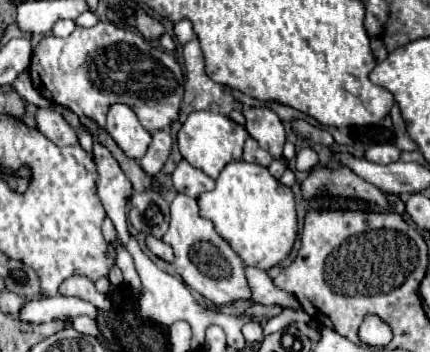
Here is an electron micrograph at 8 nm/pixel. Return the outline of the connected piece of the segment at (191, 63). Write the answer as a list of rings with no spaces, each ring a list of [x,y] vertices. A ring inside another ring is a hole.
[[[193,37],[185,47],[183,47],[183,59],[185,59],[185,69],[187,69],[187,87],[193,93],[193,103],[191,109],[199,111],[199,109],[209,109],[211,105],[223,105],[225,101],[239,101],[245,103],[249,101],[243,93],[215,83],[207,73],[205,73],[205,59],[199,47],[199,39]]]

